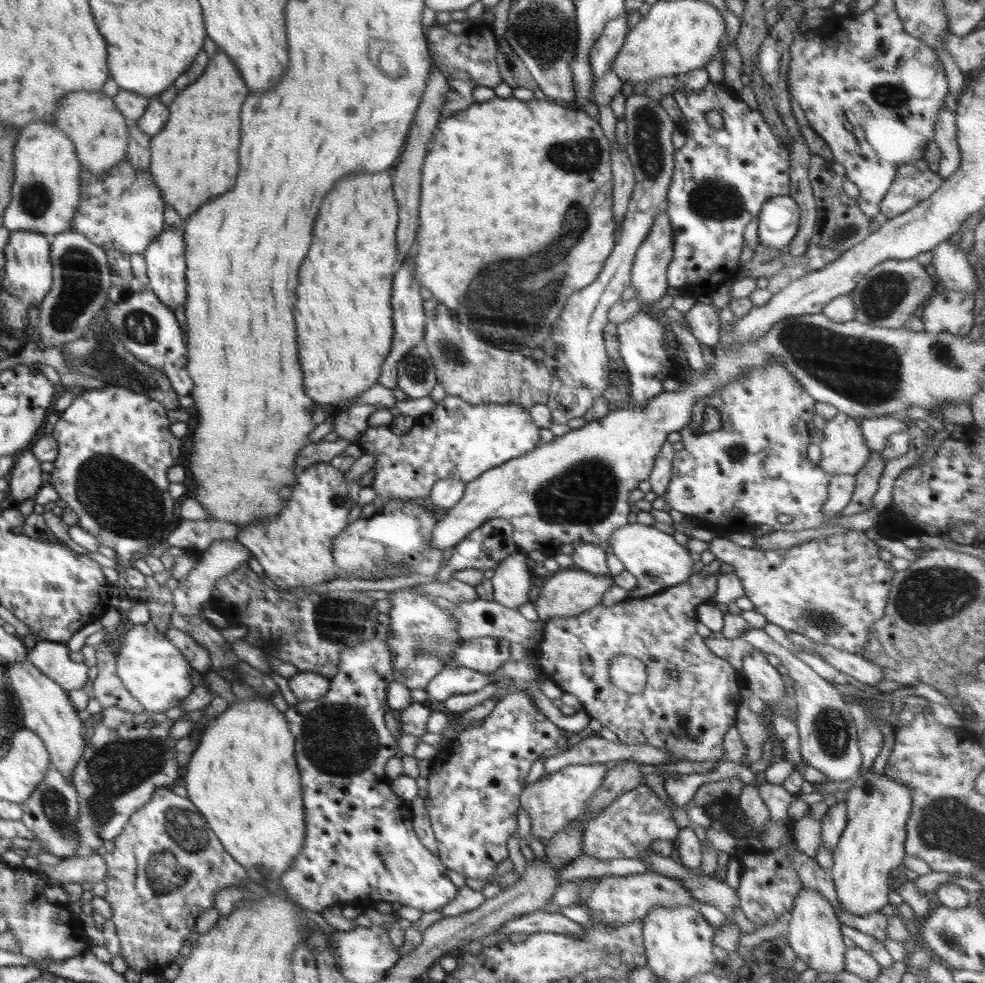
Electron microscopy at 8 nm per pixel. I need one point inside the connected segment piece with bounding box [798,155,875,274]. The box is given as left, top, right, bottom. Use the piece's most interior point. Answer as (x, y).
(839, 225)

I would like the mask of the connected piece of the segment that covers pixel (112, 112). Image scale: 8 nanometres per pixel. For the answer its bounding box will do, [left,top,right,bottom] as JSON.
[55,90,129,177]

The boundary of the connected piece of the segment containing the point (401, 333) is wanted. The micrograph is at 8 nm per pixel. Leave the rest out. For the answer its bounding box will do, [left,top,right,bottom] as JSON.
[376,260,426,389]

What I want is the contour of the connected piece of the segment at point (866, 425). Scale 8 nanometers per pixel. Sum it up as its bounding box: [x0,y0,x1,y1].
[859,417,908,452]

